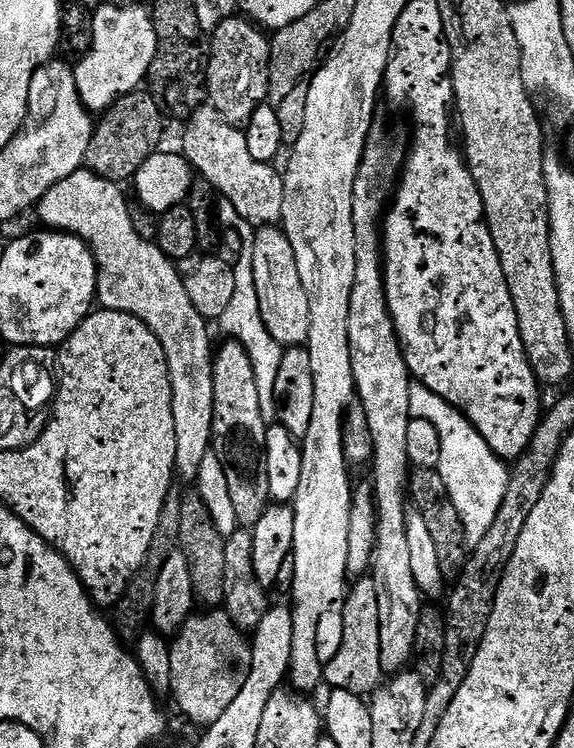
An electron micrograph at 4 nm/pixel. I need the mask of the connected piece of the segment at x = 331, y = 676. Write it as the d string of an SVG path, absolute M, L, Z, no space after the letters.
M360 578L347 589L342 601L344 621L340 624L340 645L324 664L323 683L329 689L346 690L364 698L376 691L382 682L380 667L380 623L378 622L378 590L370 578Z

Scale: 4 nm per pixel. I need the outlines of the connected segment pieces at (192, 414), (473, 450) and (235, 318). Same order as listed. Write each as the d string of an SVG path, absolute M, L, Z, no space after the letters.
M81 170L70 174L68 178L62 178L56 185L50 186L49 192L39 200L38 211L40 210L40 220L45 229L55 230L57 232L68 232L72 236L76 236L79 240L83 240L89 248L92 249L92 256L96 259L96 299L101 309L109 312L129 312L130 315L139 318L148 329L158 338L158 342L164 351L164 359L168 361L168 380L172 384L172 418L174 420L174 430L176 431L176 472L188 482L195 481L198 470L201 468L202 459L209 455L210 445L212 443L212 419L214 418L214 380L212 378L212 358L214 355L214 344L208 341L209 321L205 320L202 314L198 314L198 310L194 310L194 302L190 302L190 294L186 294L186 286L184 285L185 277L176 273L177 265L168 259L166 254L162 254L162 250L151 239L143 240L144 236L141 232L134 230L133 223L130 220L130 204L124 201L124 196L120 193L121 185L114 180L107 180L98 174Z
M415 382L409 383L408 393L409 417L413 420L430 422L430 426L434 426L438 434L440 439L438 471L454 502L454 509L458 510L461 516L467 543L474 546L482 542L486 530L490 530L490 526L494 524L498 506L502 506L502 498L506 496L508 489L509 465L496 456L494 450L490 450L482 434L478 434L476 427L453 404L446 403L441 396Z
M250 232L243 235L240 254L235 256L232 264L232 273L234 274L233 297L230 298L230 303L220 315L218 327L224 332L223 335L239 341L247 350L254 374L260 378L261 389L268 392L273 386L274 377L278 372L278 366L281 365L285 349L283 345L270 337L265 323L262 322L261 308L258 306L258 294L254 287L253 278L253 238L254 234Z

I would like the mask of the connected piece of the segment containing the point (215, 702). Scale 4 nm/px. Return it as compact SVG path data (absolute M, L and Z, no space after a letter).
M204 610L201 616L192 614L184 621L171 641L168 654L170 656L170 678L172 679L170 696L176 699L181 714L186 719L200 724L199 726L218 722L218 718L222 718L222 713L230 706L230 702L238 698L238 690L242 690L242 682L246 682L252 649L245 633L236 628L234 622L223 610Z

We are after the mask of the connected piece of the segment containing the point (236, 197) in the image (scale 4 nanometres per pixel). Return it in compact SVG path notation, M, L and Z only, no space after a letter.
M200 106L187 117L188 125L184 128L184 149L182 155L203 179L212 183L213 189L221 197L228 199L228 204L251 226L276 226L281 223L282 198L284 197L284 177L275 172L272 164L263 164L250 158L250 150L246 147L246 138L237 125L226 122L222 114L211 106Z

